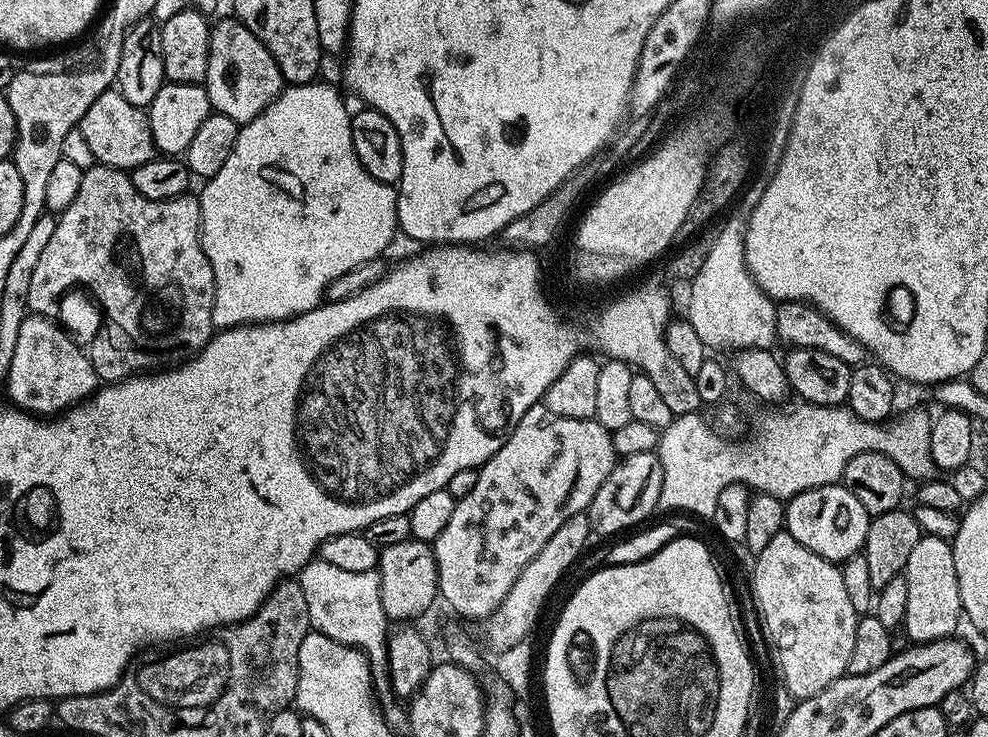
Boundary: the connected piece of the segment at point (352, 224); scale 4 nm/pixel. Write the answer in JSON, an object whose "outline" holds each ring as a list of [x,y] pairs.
{"outline":[[[313,82],[310,84],[288,84],[284,91],[278,94],[278,98],[274,98],[274,102],[270,102],[270,106],[266,106],[266,110],[262,110],[262,114],[258,114],[258,118],[254,118],[249,124],[240,125],[240,133],[238,134],[238,142],[234,142],[234,150],[230,150],[230,158],[226,158],[222,170],[218,170],[218,174],[207,177],[203,181],[204,189],[198,192],[200,201],[200,245],[206,254],[206,258],[212,263],[214,270],[214,310],[212,311],[212,327],[216,330],[226,328],[237,328],[240,324],[267,324],[269,322],[279,322],[281,320],[291,320],[294,316],[301,316],[303,312],[309,312],[315,308],[319,308],[325,299],[328,291],[328,284],[334,282],[334,278],[338,278],[341,274],[346,274],[346,270],[354,270],[354,266],[358,266],[362,262],[370,262],[371,260],[381,259],[388,248],[388,243],[395,236],[398,236],[398,225],[396,223],[396,188],[390,184],[378,182],[378,178],[374,178],[370,174],[366,174],[366,170],[362,166],[362,162],[358,162],[358,154],[354,154],[354,138],[352,137],[352,112],[350,108],[344,105],[344,100],[340,97],[340,92],[332,84],[320,84],[321,82]]]}

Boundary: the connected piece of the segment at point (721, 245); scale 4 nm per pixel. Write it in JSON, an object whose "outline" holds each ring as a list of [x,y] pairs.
{"outline":[[[728,220],[724,224],[724,229],[719,229],[714,238],[714,246],[711,247],[710,254],[706,257],[706,262],[698,274],[690,281],[688,296],[688,312],[686,318],[694,330],[698,330],[698,338],[702,338],[705,349],[712,348],[767,348],[773,347],[772,343],[777,343],[776,335],[776,310],[777,301],[771,300],[767,294],[754,282],[750,270],[746,266],[746,254],[744,253],[744,229],[745,221]]]}

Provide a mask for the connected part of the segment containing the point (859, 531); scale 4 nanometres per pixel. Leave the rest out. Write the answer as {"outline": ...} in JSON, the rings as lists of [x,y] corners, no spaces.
{"outline":[[[843,483],[827,484],[806,490],[787,501],[784,509],[784,526],[794,538],[794,542],[802,542],[806,550],[814,550],[814,554],[837,566],[863,553],[869,523],[870,517],[866,506],[862,506],[862,502],[858,502],[858,498],[854,498],[854,494],[850,494],[850,490],[846,490]]]}

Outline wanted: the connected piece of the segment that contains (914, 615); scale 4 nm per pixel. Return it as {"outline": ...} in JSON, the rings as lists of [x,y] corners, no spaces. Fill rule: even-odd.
{"outline":[[[921,535],[918,546],[910,550],[902,575],[906,578],[906,614],[902,632],[909,636],[912,644],[929,644],[935,640],[946,640],[962,624],[962,609],[958,594],[958,570],[954,570],[952,545],[937,536]]]}

